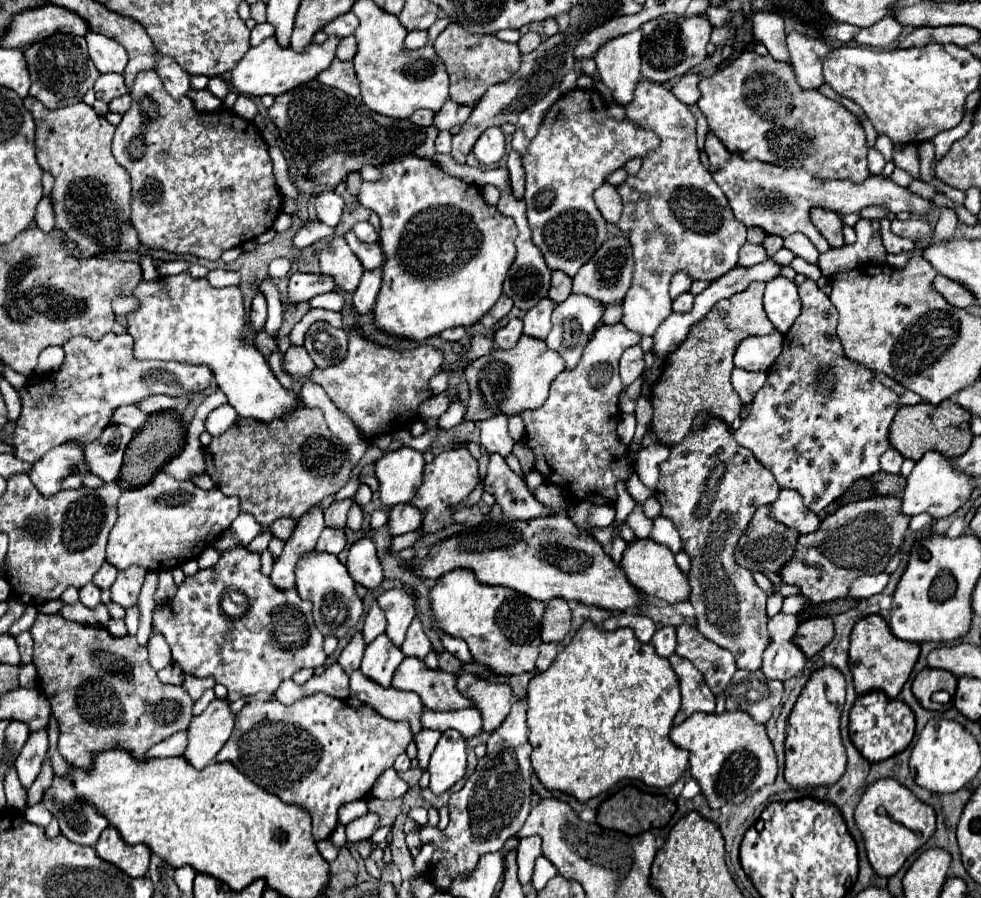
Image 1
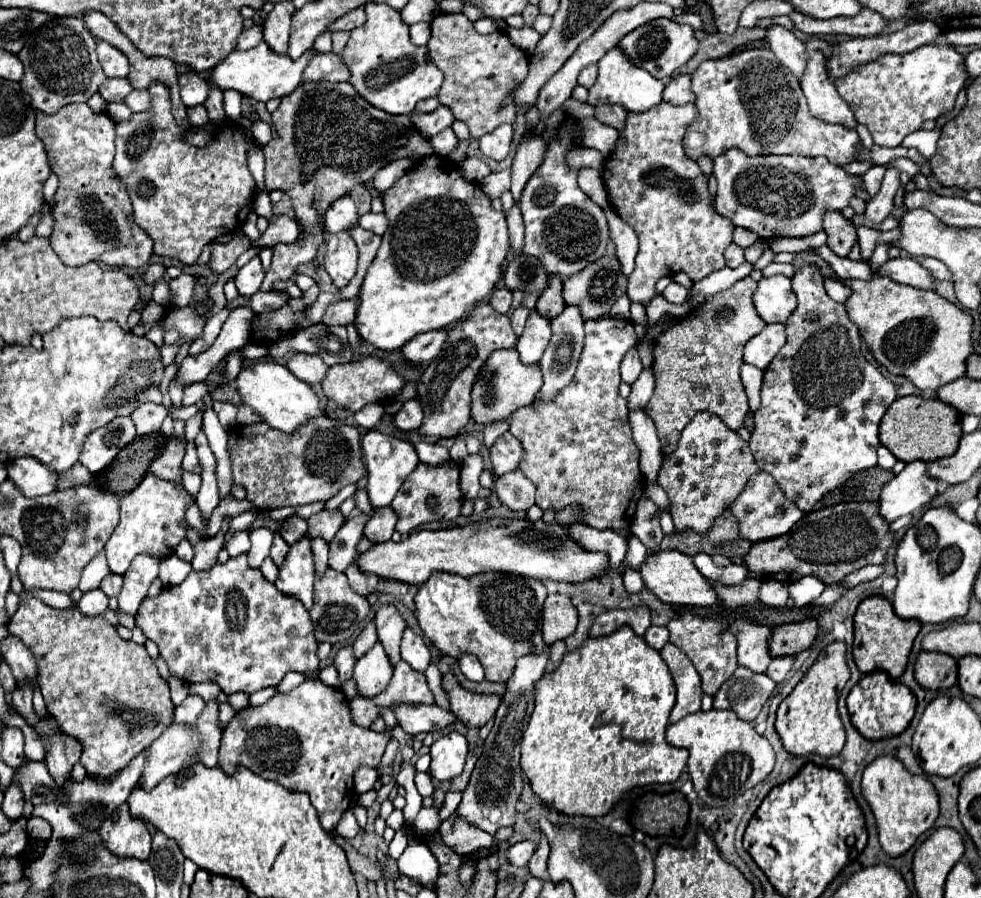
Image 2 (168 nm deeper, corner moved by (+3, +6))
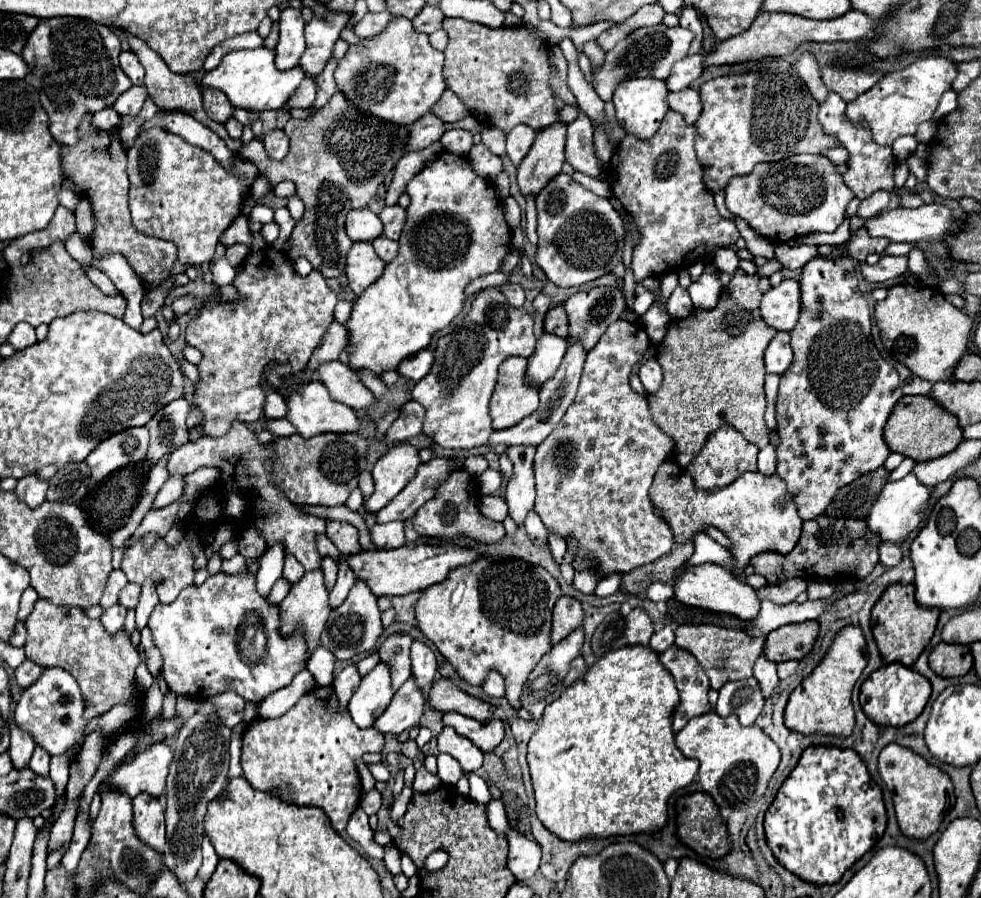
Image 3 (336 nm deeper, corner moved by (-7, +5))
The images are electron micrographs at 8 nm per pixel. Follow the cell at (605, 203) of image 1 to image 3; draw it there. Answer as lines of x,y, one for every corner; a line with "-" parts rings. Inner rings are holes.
580,112
578,118
568,124
566,162
570,162
574,170
580,170
596,180
602,180
602,176
606,174
606,170
594,154
592,122
588,120
588,116
584,116
584,112

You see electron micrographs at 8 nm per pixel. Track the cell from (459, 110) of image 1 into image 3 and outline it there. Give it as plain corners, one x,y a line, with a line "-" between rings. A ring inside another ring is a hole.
428,112
420,120
410,124
408,128
410,128
410,136
412,136
412,140
408,142
408,150
422,150
442,138
442,134
446,132
446,122
438,116
434,116
432,112

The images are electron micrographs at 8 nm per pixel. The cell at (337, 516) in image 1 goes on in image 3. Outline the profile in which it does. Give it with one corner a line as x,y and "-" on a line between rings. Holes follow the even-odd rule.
328,520
326,536
334,542
334,546
340,550
340,554
356,554
356,552
360,552
358,530
348,522

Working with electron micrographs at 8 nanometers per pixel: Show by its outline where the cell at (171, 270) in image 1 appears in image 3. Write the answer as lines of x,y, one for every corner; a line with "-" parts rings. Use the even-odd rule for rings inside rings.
120,254
102,256
94,260
94,266
104,270
110,276
110,280
118,286
118,290
126,296
128,308
126,308
123,321
134,330
140,330
144,320
140,314
140,302
146,296
146,284
142,282
142,278
128,266
128,262
122,260

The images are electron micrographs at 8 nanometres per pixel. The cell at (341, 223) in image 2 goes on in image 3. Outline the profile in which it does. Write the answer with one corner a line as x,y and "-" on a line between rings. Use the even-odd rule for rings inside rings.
368,208
350,210
346,216
346,234
354,242
370,242
376,236
382,236
382,222

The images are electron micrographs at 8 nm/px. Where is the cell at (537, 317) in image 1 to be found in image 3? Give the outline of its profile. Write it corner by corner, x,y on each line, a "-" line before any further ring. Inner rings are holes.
544,332
536,342
536,350
528,358
526,380
540,388
540,384
544,384
544,380
548,380
548,376
552,376
552,372
556,372
556,368
560,366
564,352
566,340
556,334

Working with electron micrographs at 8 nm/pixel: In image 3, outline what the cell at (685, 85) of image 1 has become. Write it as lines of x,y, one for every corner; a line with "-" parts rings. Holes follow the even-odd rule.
684,88
680,92
668,94
668,106
676,112
680,112
688,124
694,124
702,112
702,100
700,92
694,88

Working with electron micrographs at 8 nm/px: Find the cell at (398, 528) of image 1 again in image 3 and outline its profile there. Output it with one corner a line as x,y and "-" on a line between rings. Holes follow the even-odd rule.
396,520
396,522
382,524
382,526
374,526
372,528
372,542
376,544
376,548
404,546
406,544
406,538
404,538
404,522

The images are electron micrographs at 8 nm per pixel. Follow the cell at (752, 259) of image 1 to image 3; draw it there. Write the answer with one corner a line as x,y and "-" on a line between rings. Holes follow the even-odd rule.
722,248
722,250
716,252
716,256
714,256
714,264
716,264
716,268
718,268
720,272
732,276
732,274
738,270
738,266
740,266
740,258
738,258
738,254
736,254
732,248

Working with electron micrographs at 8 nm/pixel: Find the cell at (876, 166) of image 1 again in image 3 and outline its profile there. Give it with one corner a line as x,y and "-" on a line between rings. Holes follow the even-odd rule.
834,148
834,150
828,150
828,152
822,152
824,156
828,156
834,164
838,164
838,166
846,166
846,162
848,162
848,152
844,150
844,148

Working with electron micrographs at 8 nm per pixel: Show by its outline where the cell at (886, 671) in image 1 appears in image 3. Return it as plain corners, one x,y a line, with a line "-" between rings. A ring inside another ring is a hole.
912,584
890,586
872,608
872,634
882,660
900,662
910,668
930,642
938,614
940,612
936,612
936,608
916,608
916,600
912,600

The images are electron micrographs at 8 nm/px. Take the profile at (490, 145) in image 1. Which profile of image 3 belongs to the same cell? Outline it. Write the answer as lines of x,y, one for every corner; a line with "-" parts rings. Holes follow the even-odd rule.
520,124
516,128
512,128
506,134
506,156
512,160
514,166
520,164
520,160
526,156
528,148
532,146
532,140
536,136
536,130

